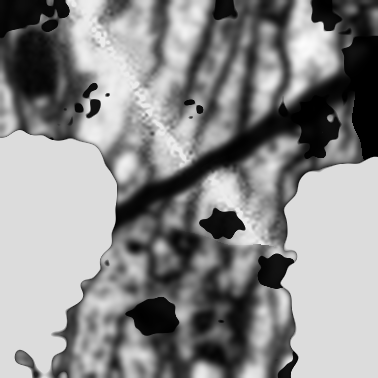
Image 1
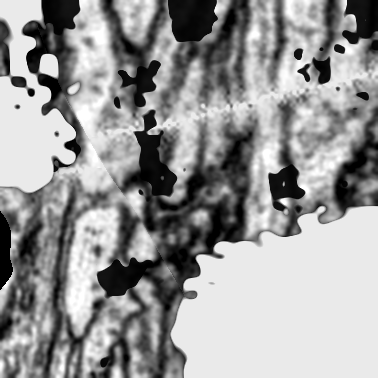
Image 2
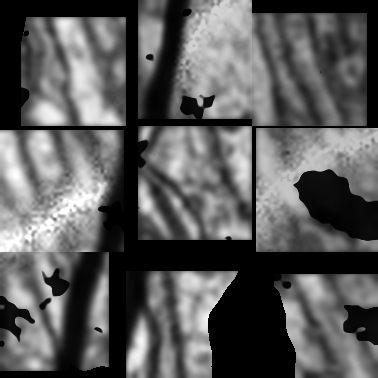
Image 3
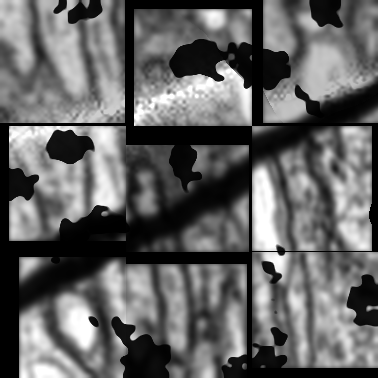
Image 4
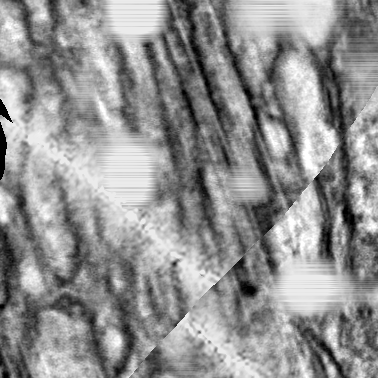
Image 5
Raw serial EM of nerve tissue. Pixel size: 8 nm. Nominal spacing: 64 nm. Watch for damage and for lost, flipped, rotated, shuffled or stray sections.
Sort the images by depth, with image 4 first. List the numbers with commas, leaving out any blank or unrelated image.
4, 2, 1, 5, 3

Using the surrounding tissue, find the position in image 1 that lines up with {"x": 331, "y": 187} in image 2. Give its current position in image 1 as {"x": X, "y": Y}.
{"x": 287, "y": 163}

